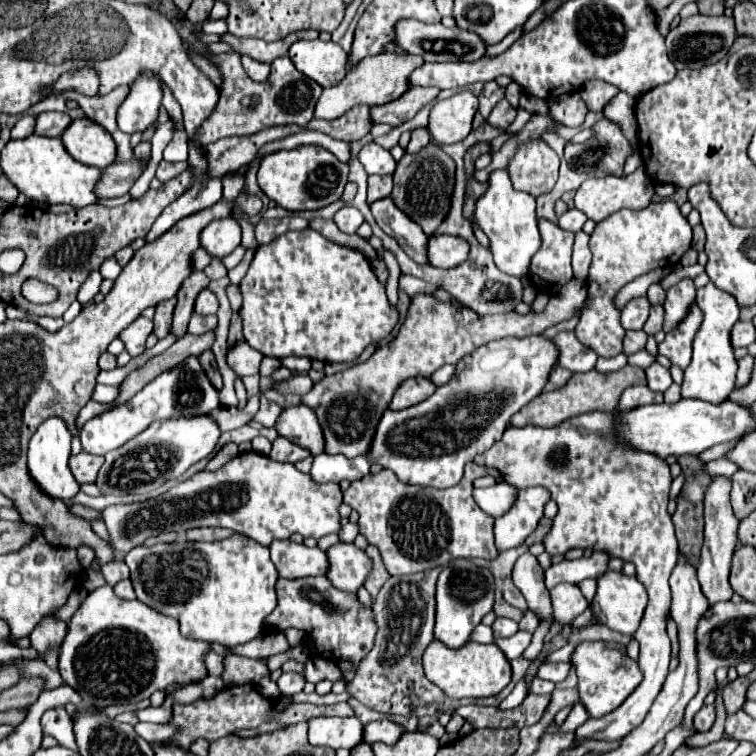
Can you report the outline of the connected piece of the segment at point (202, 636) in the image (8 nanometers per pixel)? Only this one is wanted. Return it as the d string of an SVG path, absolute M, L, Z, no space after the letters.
M234 534L220 542L176 540L172 544L156 544L150 548L136 546L126 554L126 564L130 568L130 580L134 584L136 598L160 614L176 618L184 638L218 642L230 648L246 644L260 636L266 616L278 604L274 590L278 572L270 560L268 548L242 534Z

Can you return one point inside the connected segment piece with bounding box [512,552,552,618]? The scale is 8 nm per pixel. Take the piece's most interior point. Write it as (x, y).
(528, 575)

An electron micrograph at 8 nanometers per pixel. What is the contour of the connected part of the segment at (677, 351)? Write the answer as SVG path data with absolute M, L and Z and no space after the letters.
M694 304L686 316L686 320L682 320L682 324L668 334L668 338L658 344L658 352L668 356L668 360L678 366L678 368L686 368L690 364L690 348L692 348L692 338L698 330L698 324L702 322L702 312L698 310L698 306Z

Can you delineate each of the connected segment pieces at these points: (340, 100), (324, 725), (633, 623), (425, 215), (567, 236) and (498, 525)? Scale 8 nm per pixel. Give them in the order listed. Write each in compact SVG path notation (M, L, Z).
M376 54L376 56L366 56L364 60L360 60L354 68L350 68L348 76L330 88L324 88L316 110L314 110L314 118L322 118L322 120L334 120L338 116L342 116L346 110L350 110L352 106L380 106L380 104L388 104L396 98L400 98L406 90L408 90L408 76L410 72L414 72L414 68L422 66L424 60L422 56L398 56L398 54Z
M320 716L308 720L308 740L314 746L326 748L354 748L362 742L362 724L358 718Z
M606 572L604 576L598 578L598 590L592 600L592 614L596 622L602 622L602 624L606 622L610 630L632 636L640 626L646 604L648 604L646 588L634 576L624 576L620 572Z
M430 142L418 154L404 154L394 170L394 188L390 198L394 204L406 212L414 222L422 226L426 234L432 234L448 212L450 194L454 188L454 160L442 152L442 148Z
M546 218L538 220L538 228L542 236L542 246L530 262L530 280L540 292L552 296L572 278L570 256L574 232L566 232Z
M532 486L526 490L520 490L516 504L494 522L494 538L496 548L510 550L520 546L526 536L530 536L538 520L542 518L542 508L550 500L550 492L540 486Z

